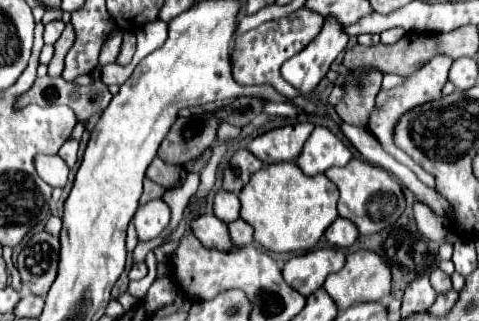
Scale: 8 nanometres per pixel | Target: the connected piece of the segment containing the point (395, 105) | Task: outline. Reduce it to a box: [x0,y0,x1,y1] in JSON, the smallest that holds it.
[367,57,453,187]

